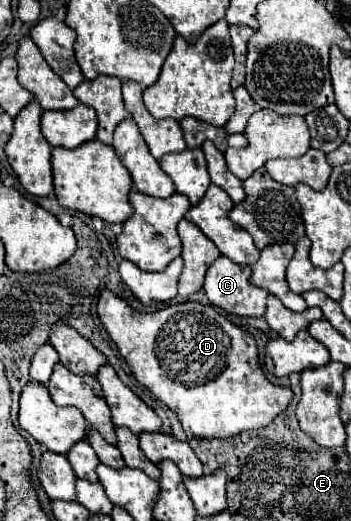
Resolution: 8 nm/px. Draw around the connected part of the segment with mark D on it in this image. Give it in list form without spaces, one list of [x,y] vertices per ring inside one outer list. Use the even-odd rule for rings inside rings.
[[[103,290],[97,312],[121,356],[131,366],[135,378],[179,416],[187,438],[231,438],[245,430],[259,430],[281,414],[293,400],[291,388],[275,386],[265,378],[259,366],[255,338],[231,324],[209,304],[203,306],[197,302],[183,302],[157,312],[141,314],[111,290]]]

